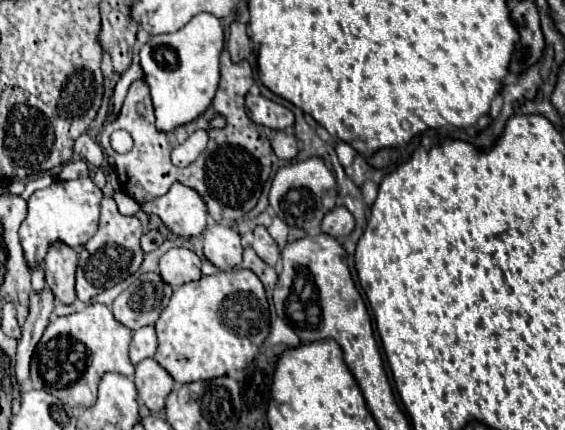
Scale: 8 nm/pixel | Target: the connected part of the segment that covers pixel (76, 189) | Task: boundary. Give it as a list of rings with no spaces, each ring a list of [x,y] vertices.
[[[78,178],[68,182],[54,182],[44,190],[36,190],[28,198],[28,216],[20,226],[20,242],[24,248],[26,262],[34,268],[44,262],[46,250],[52,242],[62,240],[72,248],[84,246],[98,230],[102,190],[92,182],[92,178]]]

